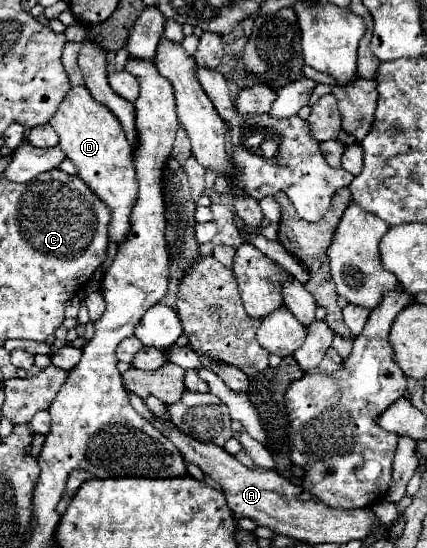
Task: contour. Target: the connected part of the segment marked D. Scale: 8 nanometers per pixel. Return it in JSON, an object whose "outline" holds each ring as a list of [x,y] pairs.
{"outline":[[[76,85],[62,99],[50,125],[60,137],[62,151],[78,167],[78,177],[84,179],[84,183],[88,183],[88,187],[112,209],[110,239],[120,243],[130,229],[130,211],[138,195],[136,171],[130,155],[132,145],[128,143],[120,121],[106,105],[98,103],[84,85]]]}

